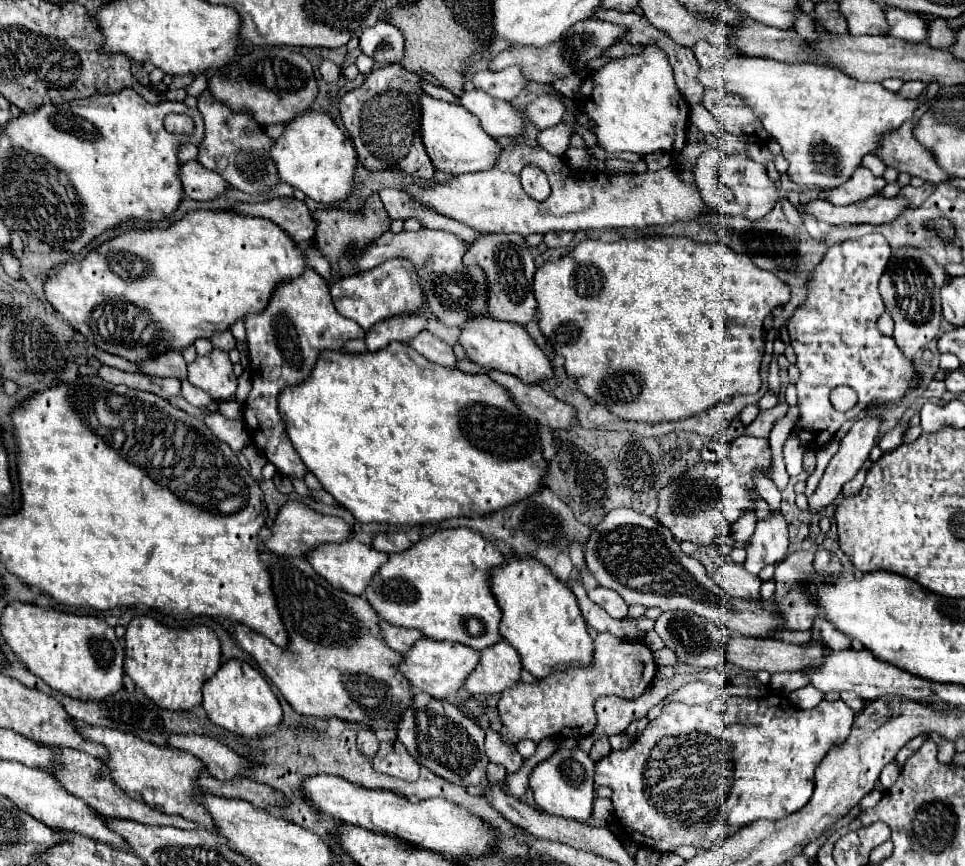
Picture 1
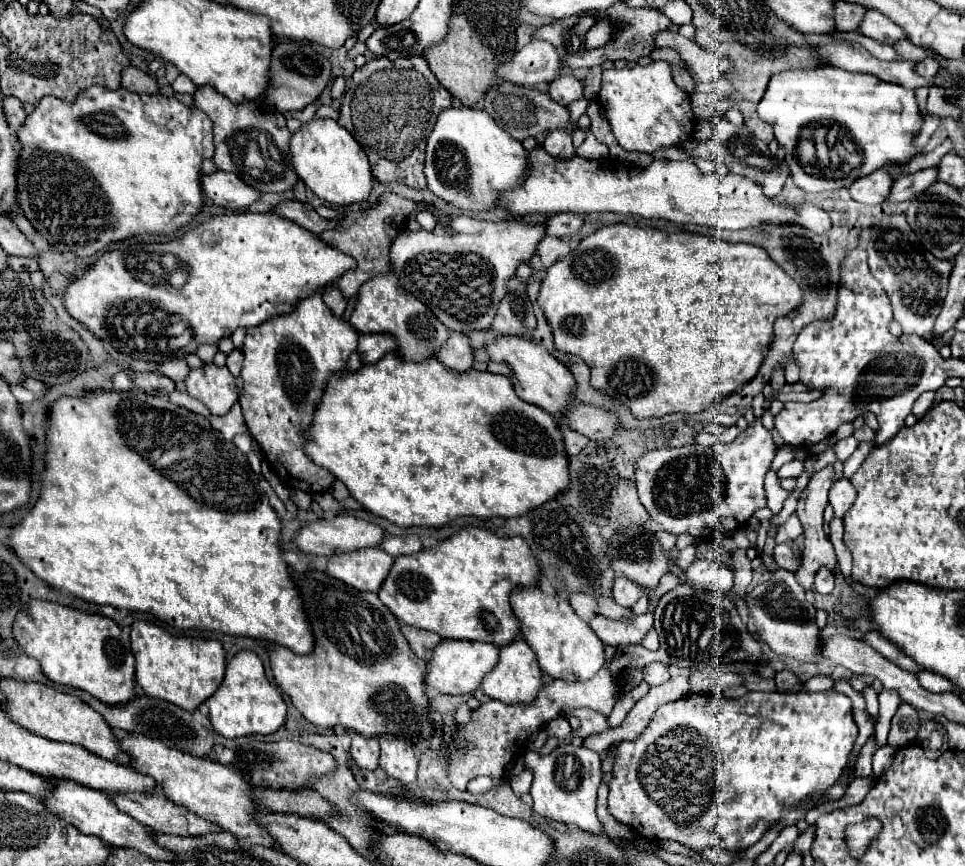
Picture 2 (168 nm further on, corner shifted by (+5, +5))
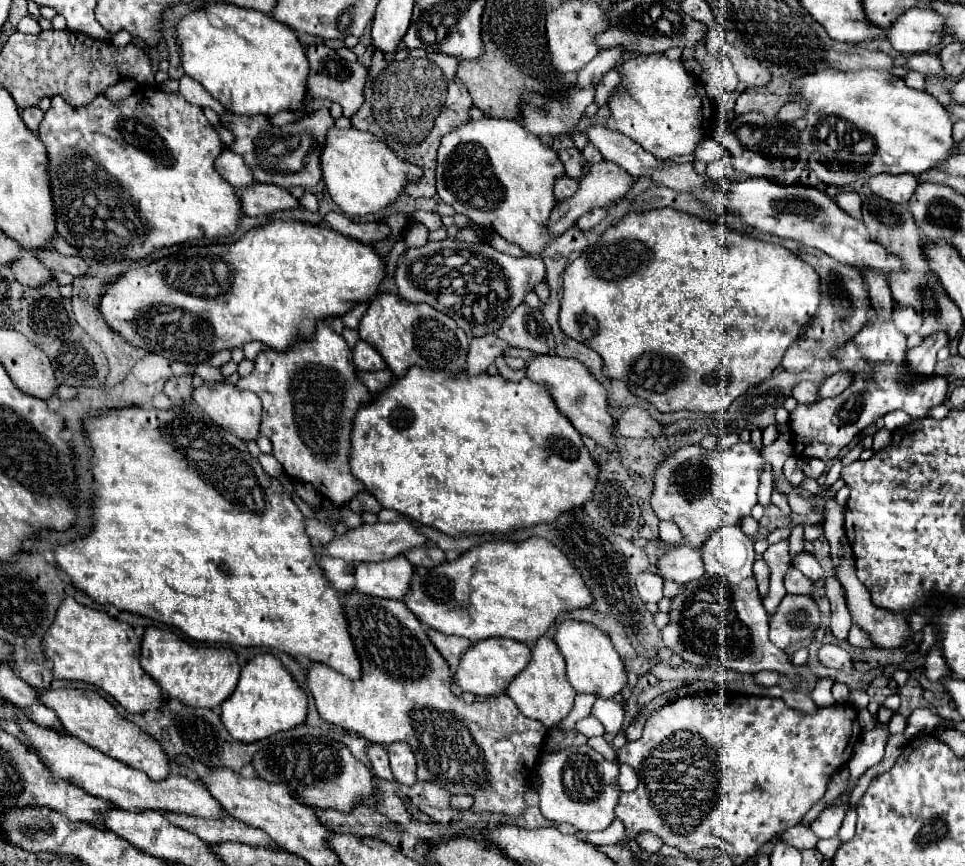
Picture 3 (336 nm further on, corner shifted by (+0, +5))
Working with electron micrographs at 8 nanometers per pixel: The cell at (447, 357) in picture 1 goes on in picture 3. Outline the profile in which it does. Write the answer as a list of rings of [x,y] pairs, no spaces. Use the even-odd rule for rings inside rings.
[[[494,333],[472,339],[468,347],[468,357],[466,357],[466,371],[470,375],[478,375],[488,369],[488,365],[494,363],[494,359],[508,347],[508,343],[502,343]]]

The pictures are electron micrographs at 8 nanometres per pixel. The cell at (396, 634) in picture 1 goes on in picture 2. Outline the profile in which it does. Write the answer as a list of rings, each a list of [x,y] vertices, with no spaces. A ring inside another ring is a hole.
[[[403,625],[403,633],[409,639],[409,645],[413,647],[415,655],[429,661],[433,657],[433,649],[437,643],[443,641],[441,635],[433,633],[433,631],[425,631],[425,629],[417,629],[411,625]]]

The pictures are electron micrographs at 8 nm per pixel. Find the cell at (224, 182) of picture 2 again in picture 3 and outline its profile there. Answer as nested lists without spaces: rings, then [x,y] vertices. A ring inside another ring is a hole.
[[[254,183],[238,189],[240,205],[246,215],[270,215],[274,211],[286,211],[298,207],[298,199],[294,199],[286,189]]]

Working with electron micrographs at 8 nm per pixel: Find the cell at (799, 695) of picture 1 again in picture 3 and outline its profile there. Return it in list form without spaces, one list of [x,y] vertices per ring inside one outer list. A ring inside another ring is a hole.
[[[834,681],[834,685],[832,685],[832,695],[834,695],[836,703],[846,703],[848,697],[850,697],[850,687],[848,687],[846,683]]]

